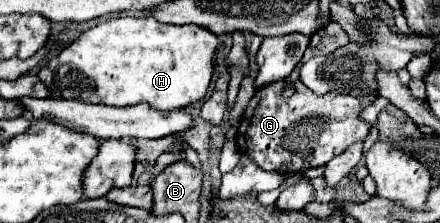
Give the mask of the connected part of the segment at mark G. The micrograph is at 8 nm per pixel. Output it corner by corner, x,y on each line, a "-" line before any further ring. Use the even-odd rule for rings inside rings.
298,68
288,76
288,82
294,82
296,88
294,96
288,100
282,98
286,84
282,80
258,88
242,116
242,124
236,134
236,142
242,154
252,158
262,170
296,174
306,168
324,166
334,156
342,154
346,148
362,142
368,136
372,124
360,120
360,112
370,106
376,96
354,98
338,92
316,96
298,80

